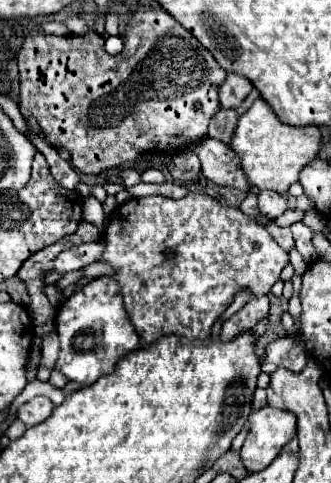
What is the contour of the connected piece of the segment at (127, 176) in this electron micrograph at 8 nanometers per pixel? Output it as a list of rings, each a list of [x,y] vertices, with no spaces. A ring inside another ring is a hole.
[[[126,167],[126,169],[116,169],[114,175],[116,175],[118,179],[122,179],[122,183],[124,183],[126,187],[140,183],[140,173],[138,173],[136,169],[130,169],[130,167]]]

